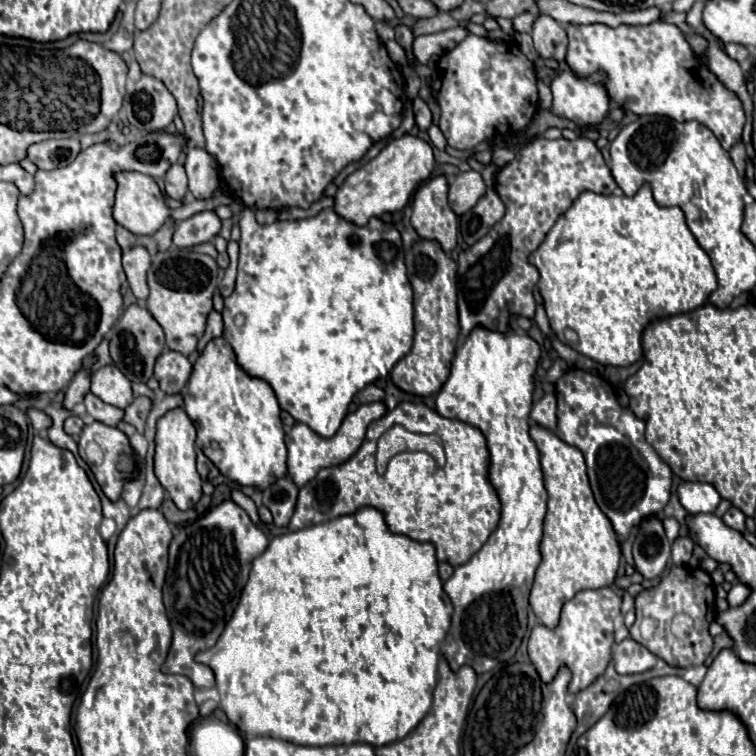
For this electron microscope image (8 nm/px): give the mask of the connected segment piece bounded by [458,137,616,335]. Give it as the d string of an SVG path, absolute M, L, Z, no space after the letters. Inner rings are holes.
M538 137L516 151L514 161L498 169L494 187L506 205L506 215L484 239L458 257L458 313L462 335L468 335L476 325L506 331L510 315L532 319L536 307L532 291L540 273L528 263L528 255L540 247L544 235L552 229L552 223L556 223L584 191L612 195L616 183L594 141L586 137L576 137L574 141L564 137Z

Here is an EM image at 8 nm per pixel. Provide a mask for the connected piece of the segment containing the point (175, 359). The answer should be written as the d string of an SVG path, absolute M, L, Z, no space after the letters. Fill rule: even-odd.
M168 349L158 357L154 367L154 377L158 379L160 389L166 395L174 395L176 391L182 391L190 373L192 373L192 363L188 361L188 357Z

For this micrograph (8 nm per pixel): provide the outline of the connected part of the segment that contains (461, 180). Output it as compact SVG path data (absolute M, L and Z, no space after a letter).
M470 169L470 171L456 175L454 183L450 183L448 203L456 215L462 215L468 209L472 209L484 193L486 193L484 177L478 171Z

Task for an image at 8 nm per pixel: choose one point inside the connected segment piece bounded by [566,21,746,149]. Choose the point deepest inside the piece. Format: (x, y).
(651, 71)

